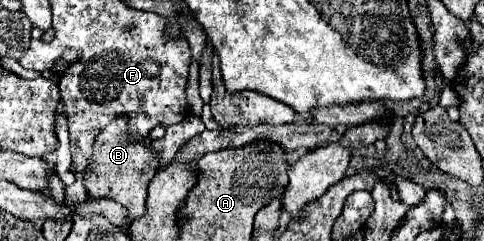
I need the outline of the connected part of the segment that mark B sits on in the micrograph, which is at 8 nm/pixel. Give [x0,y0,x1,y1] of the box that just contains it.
[85,116,161,218]

